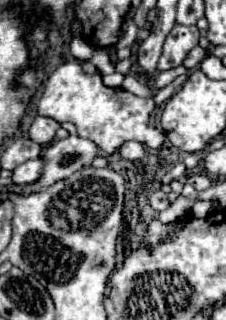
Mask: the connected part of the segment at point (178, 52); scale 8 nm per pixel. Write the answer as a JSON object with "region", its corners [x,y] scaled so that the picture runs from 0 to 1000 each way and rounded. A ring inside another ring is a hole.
{"region":[[[779,75],[752,106],[735,113],[726,131],[726,156],[717,175],[699,188],[699,219],[752,219],[779,213],[814,194],[814,181],[832,175],[832,163],[876,138],[876,81],[805,81]]]}

